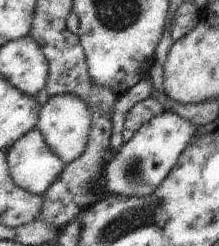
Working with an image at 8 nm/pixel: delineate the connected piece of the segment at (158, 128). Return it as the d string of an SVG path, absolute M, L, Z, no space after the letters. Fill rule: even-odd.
M167 111L147 121L119 151L108 155L102 170L107 192L122 197L148 197L169 176L197 128L182 116Z

